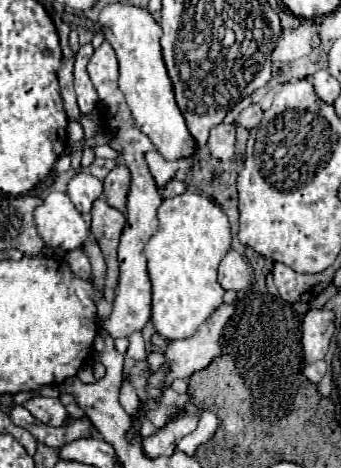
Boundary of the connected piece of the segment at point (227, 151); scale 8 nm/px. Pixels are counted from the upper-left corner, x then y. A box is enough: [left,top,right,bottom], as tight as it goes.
[207,123,235,161]

